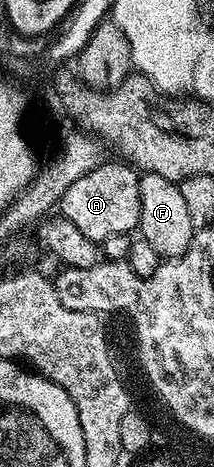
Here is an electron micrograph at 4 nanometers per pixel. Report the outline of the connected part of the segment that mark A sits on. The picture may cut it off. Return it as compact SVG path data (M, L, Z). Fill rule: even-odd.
M105 161L98 168L92 169L86 176L78 181L66 193L60 202L60 214L84 237L101 241L112 237L116 233L130 235L138 226L140 217L140 191L138 181L139 172L125 162Z

